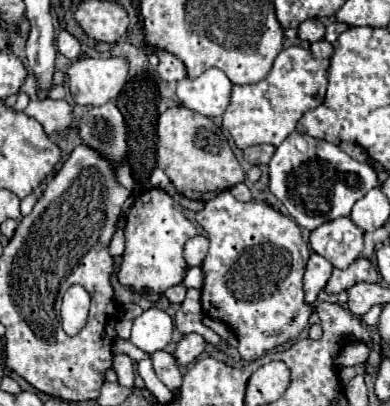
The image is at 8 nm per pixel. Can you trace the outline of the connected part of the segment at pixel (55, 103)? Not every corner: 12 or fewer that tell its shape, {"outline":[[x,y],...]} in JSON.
{"outline":[[30,100],[24,112],[50,136],[74,126],[66,100]]}

